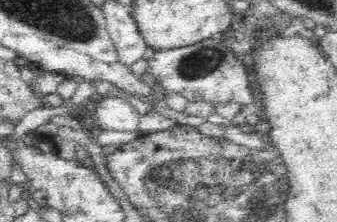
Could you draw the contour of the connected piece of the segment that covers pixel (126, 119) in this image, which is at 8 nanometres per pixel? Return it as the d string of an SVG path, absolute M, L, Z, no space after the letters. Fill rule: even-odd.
M119 97L98 98L98 107L94 112L95 127L106 131L139 130L141 113L126 99Z

